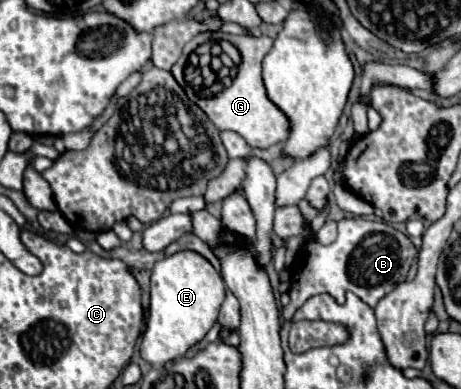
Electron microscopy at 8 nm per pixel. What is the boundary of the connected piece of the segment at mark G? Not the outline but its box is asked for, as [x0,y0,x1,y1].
[172,34,290,148]

